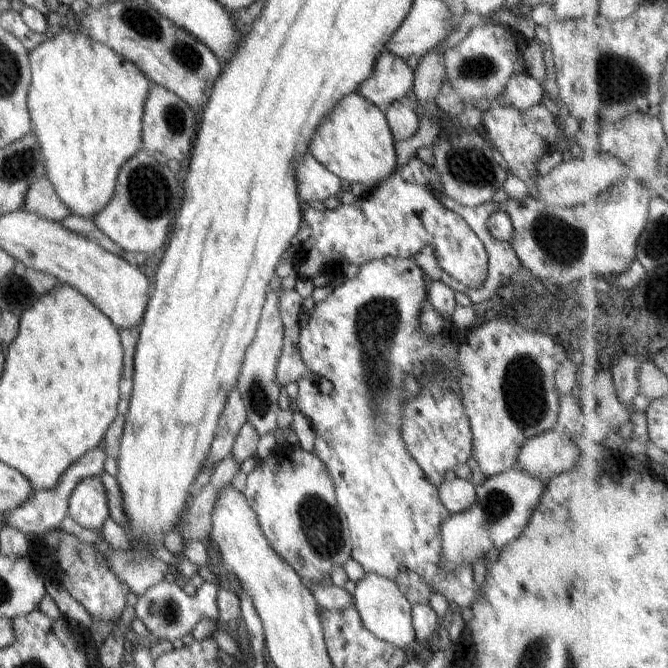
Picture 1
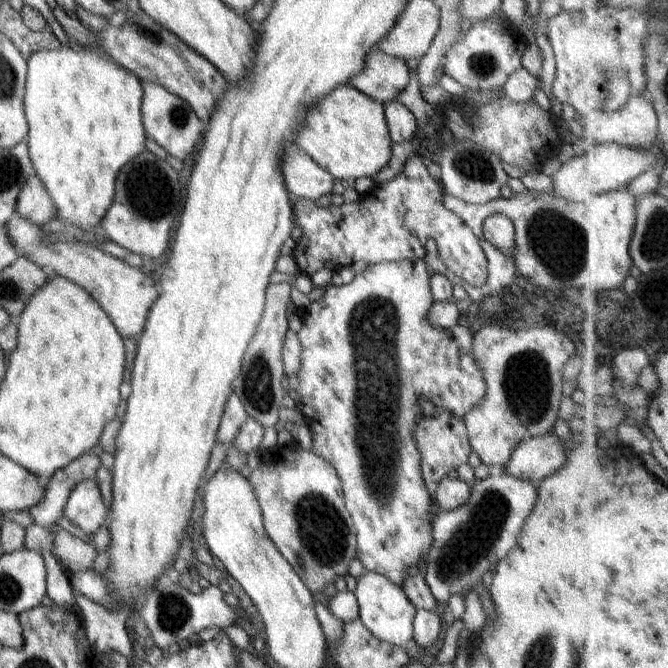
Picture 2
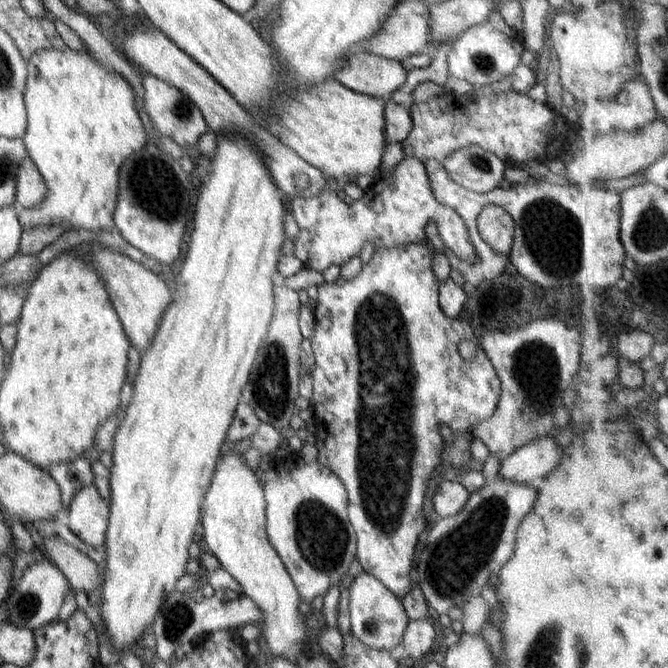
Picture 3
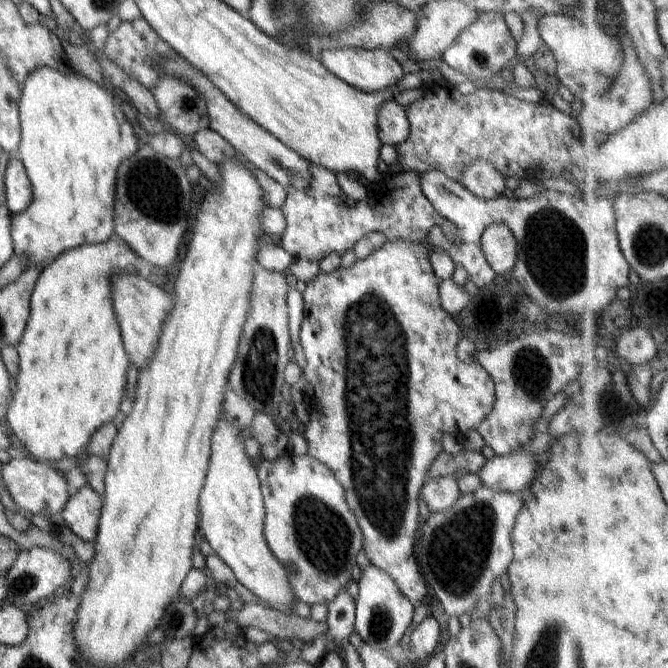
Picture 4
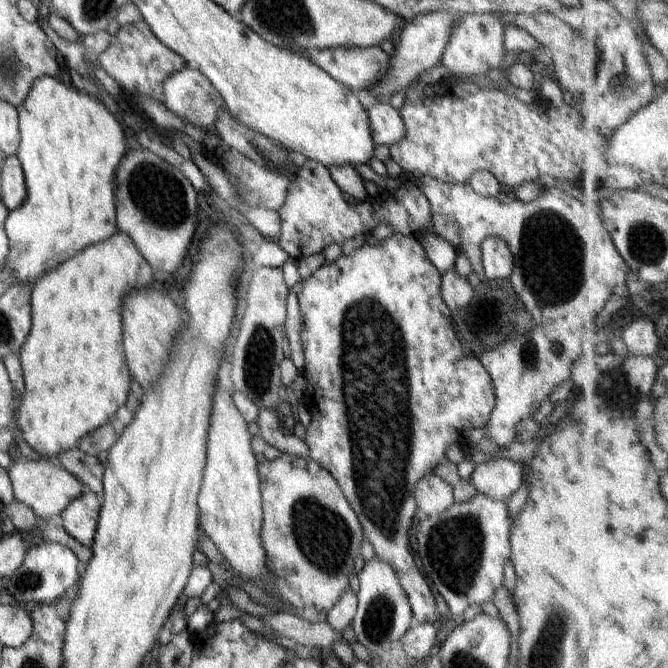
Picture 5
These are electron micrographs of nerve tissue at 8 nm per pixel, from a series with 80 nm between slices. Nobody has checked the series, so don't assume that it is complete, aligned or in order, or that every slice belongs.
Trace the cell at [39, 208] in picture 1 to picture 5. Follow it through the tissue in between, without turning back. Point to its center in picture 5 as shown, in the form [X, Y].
[13, 180]

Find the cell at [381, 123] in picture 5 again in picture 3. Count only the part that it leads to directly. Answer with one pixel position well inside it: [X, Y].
[398, 124]

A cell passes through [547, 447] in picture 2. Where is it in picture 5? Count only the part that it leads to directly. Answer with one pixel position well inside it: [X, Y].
[499, 478]

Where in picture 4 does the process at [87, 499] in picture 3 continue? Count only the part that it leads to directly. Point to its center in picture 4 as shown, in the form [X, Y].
[81, 516]

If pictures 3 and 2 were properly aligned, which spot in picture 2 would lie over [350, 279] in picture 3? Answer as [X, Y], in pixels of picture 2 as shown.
[345, 278]

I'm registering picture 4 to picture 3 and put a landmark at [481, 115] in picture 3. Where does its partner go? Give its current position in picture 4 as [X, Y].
[482, 117]

